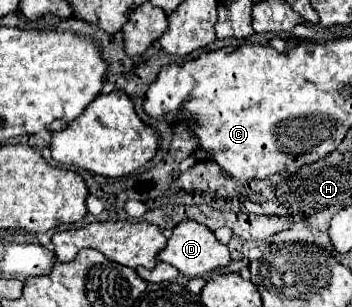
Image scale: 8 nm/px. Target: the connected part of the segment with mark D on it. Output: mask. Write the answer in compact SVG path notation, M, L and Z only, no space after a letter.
M184 221L172 229L168 245L158 253L158 261L176 267L186 277L206 277L230 263L230 251L214 237L214 233L206 225L198 221Z

